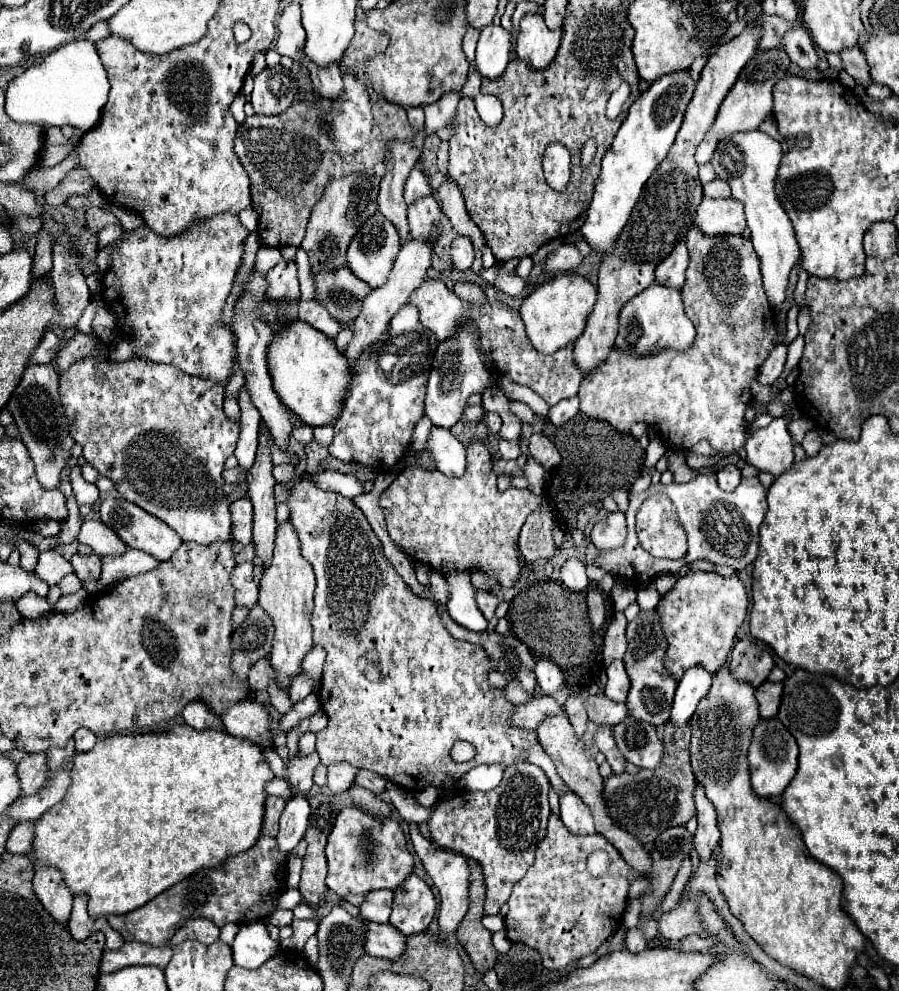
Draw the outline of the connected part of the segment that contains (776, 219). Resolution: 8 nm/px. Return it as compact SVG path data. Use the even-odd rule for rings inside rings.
M751 130L751 132L737 132L731 136L731 140L719 142L711 160L717 176L729 182L731 196L745 206L745 218L751 230L751 242L763 262L763 270L761 270L763 288L773 306L777 304L781 306L785 302L789 272L799 262L801 256L791 220L775 196L775 178L781 156L783 150L777 140L773 140L771 136L759 130Z

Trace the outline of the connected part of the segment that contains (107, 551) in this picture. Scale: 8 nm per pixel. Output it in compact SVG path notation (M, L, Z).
M85 520L79 530L79 542L91 546L99 556L119 556L127 550L127 544L101 520Z

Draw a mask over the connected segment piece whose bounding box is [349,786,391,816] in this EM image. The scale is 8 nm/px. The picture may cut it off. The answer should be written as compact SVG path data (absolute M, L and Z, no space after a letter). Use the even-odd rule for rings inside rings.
M351 786L349 794L351 794L351 800L359 808L363 808L365 812L369 812L369 814L375 814L375 816L389 816L391 814L391 806L381 796L375 796L373 792L369 792L365 788Z

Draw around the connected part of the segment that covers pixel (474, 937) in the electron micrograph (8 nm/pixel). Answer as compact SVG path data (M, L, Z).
M467 858L467 862L471 866L471 890L469 890L471 898L469 898L469 910L457 928L457 940L471 956L479 974L483 974L485 970L495 966L497 952L491 942L491 932L481 924L483 902L485 902L483 872L481 866L473 862L473 858Z

